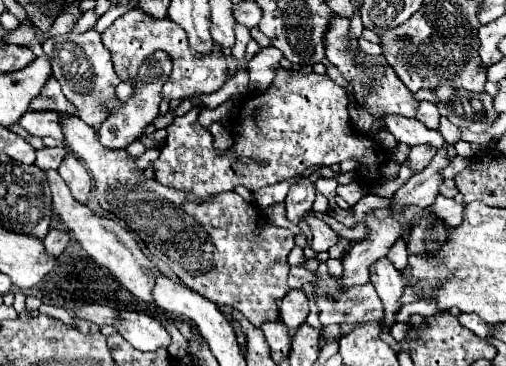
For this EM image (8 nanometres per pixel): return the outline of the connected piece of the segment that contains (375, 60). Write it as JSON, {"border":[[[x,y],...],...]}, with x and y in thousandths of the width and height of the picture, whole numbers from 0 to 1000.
{"border":[[[684,49],[660,55],[660,71],[652,71],[652,93],[644,93],[644,158],[676,197],[684,224],[700,240],[711,290],[727,295],[731,311],[743,322],[755,322],[767,306],[783,306],[802,322],[822,322],[826,273],[818,268],[818,257],[802,246],[779,191],[771,191],[771,175],[763,164],[755,164],[751,153],[731,153],[708,131],[704,104],[688,93],[688,71],[692,55]]]}

